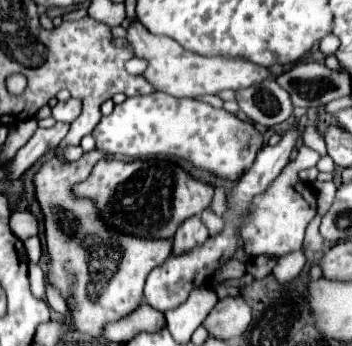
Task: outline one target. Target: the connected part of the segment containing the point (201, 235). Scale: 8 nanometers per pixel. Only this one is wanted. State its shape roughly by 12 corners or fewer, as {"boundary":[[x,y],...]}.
{"boundary":[[200,215],[186,219],[174,235],[174,253],[204,243],[210,235]]}

